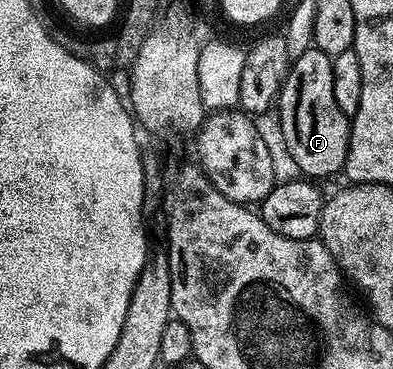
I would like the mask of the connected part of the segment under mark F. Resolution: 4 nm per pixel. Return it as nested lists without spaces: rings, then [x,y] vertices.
[[[310,47],[307,51],[303,51],[303,55],[292,58],[288,72],[285,74],[285,83],[282,86],[279,98],[279,109],[281,105],[281,137],[285,140],[285,145],[289,148],[289,153],[293,156],[293,161],[302,169],[304,176],[309,179],[317,179],[315,177],[329,177],[332,173],[340,174],[345,168],[345,160],[349,154],[349,126],[351,119],[343,111],[339,111],[339,103],[335,103],[335,87],[333,86],[333,58],[328,57],[323,51],[319,51],[315,47]]]

